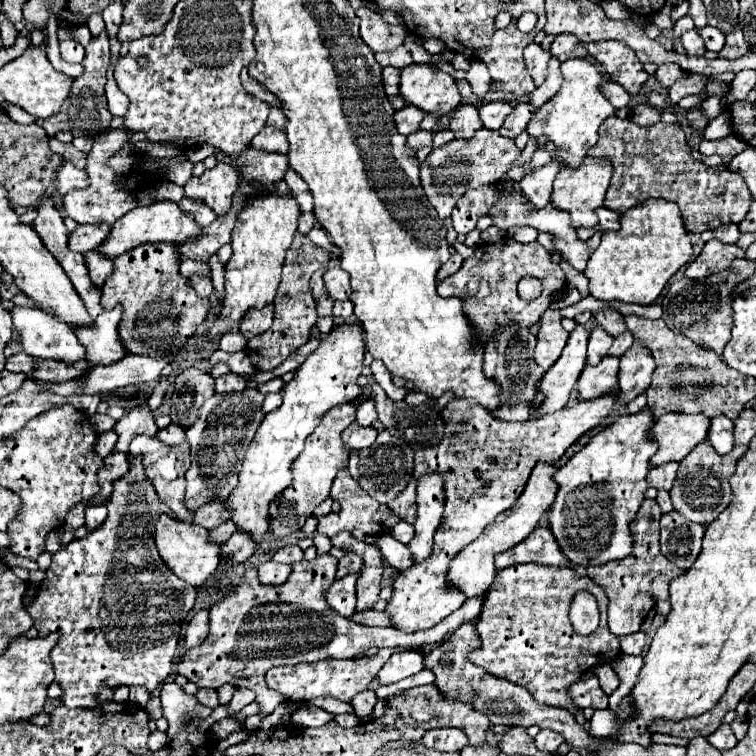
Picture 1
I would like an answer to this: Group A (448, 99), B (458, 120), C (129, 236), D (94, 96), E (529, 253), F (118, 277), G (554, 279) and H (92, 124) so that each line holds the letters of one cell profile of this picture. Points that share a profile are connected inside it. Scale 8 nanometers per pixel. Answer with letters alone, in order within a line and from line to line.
A
B
C
D H
E G
F

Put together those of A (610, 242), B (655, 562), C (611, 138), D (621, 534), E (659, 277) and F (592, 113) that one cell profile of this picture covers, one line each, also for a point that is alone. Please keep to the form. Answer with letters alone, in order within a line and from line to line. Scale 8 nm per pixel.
A E
B
C
D
F

